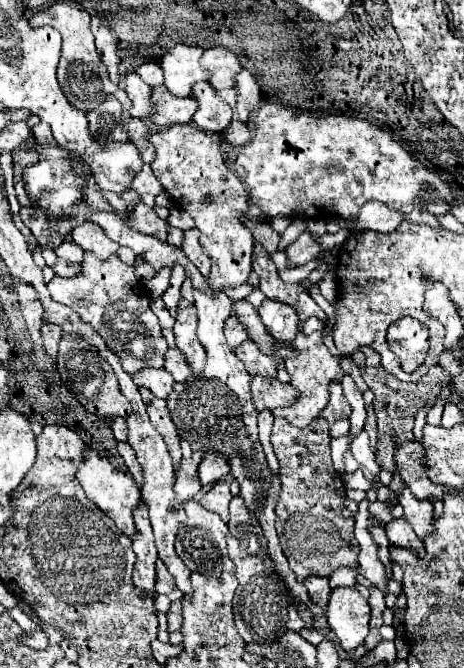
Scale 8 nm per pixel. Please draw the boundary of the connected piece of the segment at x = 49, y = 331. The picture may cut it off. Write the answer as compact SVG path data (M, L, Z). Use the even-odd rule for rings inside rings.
M44 324L40 328L42 332L42 340L44 340L44 350L48 354L50 360L56 360L56 352L58 352L58 342L62 338L62 328L56 324Z

